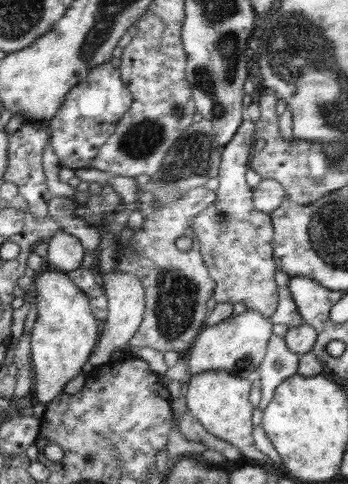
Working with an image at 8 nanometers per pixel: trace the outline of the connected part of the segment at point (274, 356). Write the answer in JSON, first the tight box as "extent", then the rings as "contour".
{"extent":[257,334,299,411],"contour":[[[272,334],[264,360],[257,369],[257,377],[260,377],[262,388],[262,397],[258,404],[260,411],[264,411],[268,403],[272,402],[278,383],[296,374],[298,366],[299,354],[292,353],[286,347],[283,337]]]}

